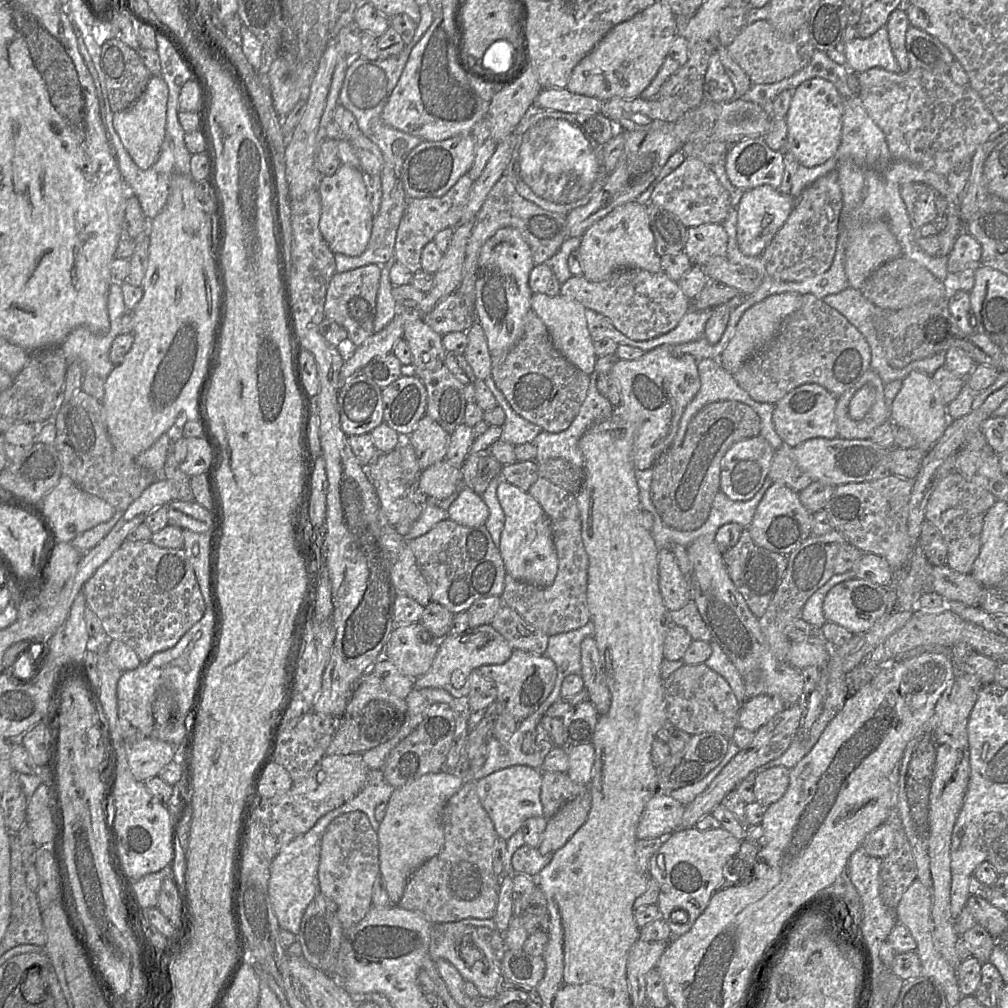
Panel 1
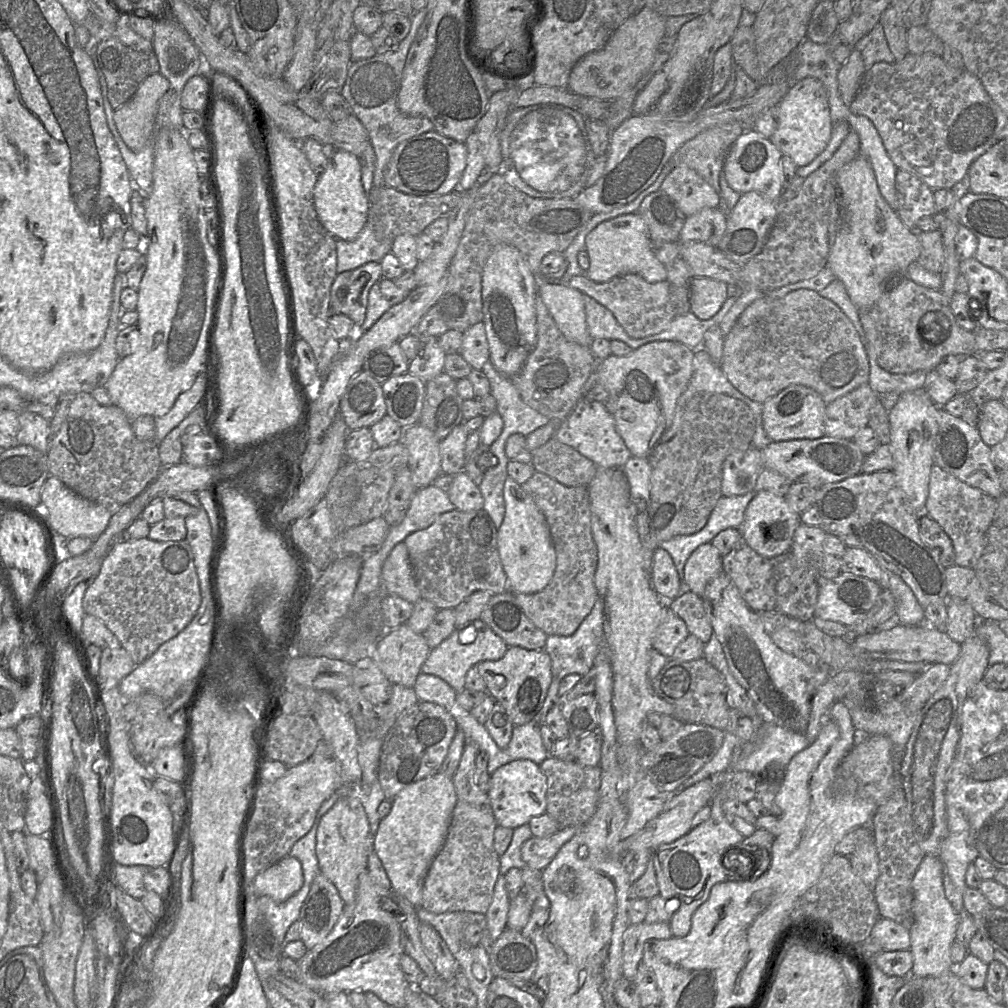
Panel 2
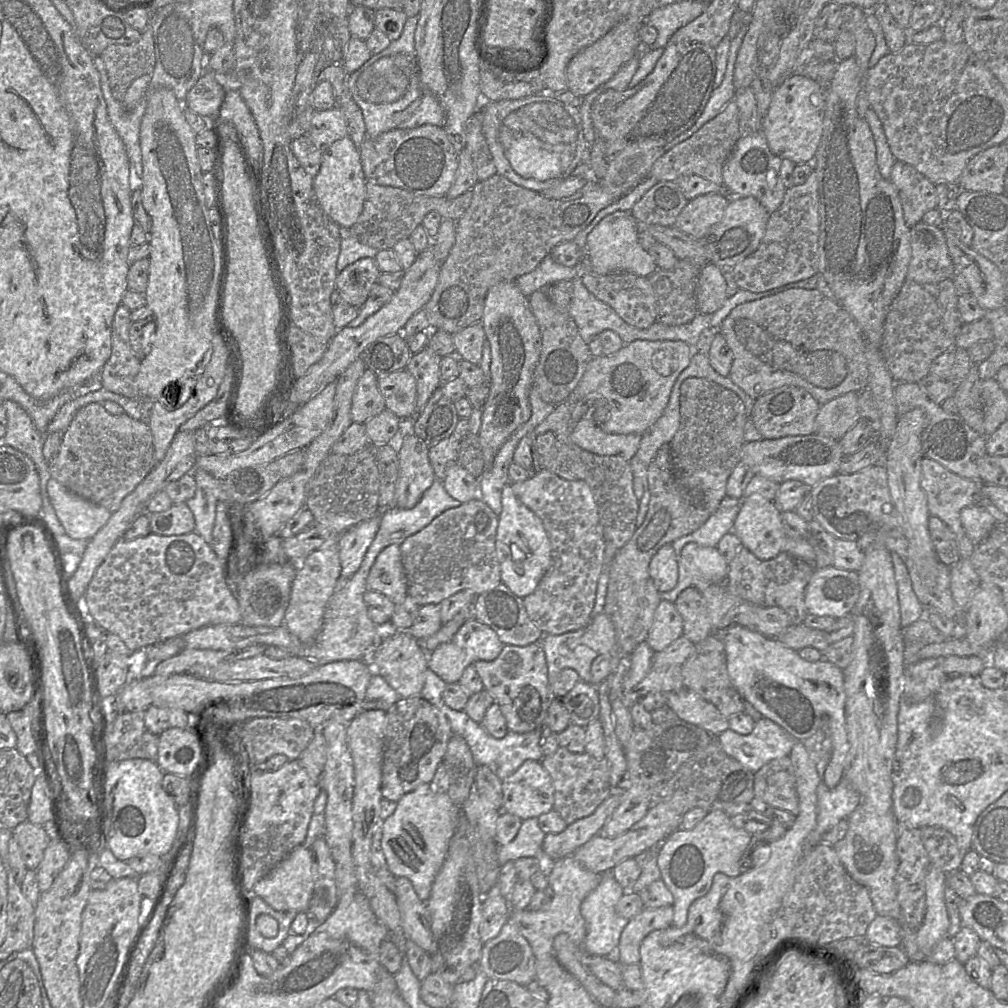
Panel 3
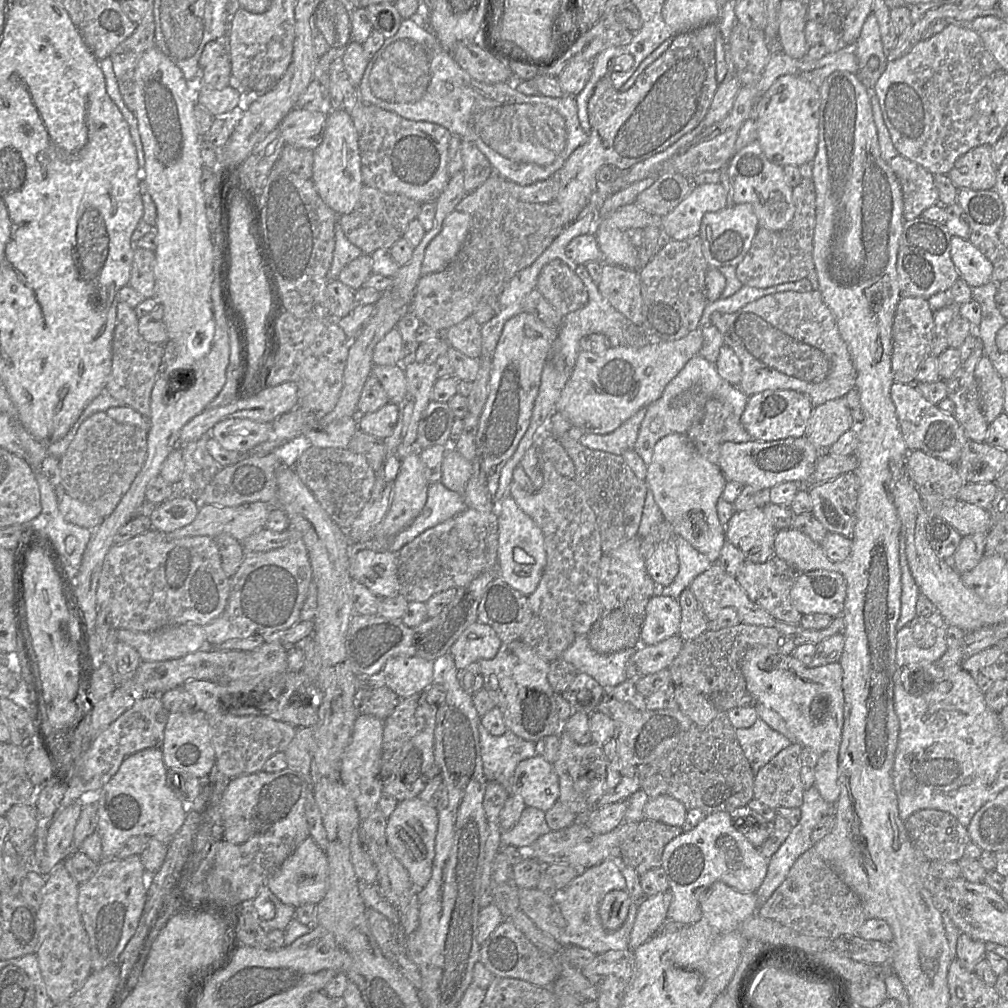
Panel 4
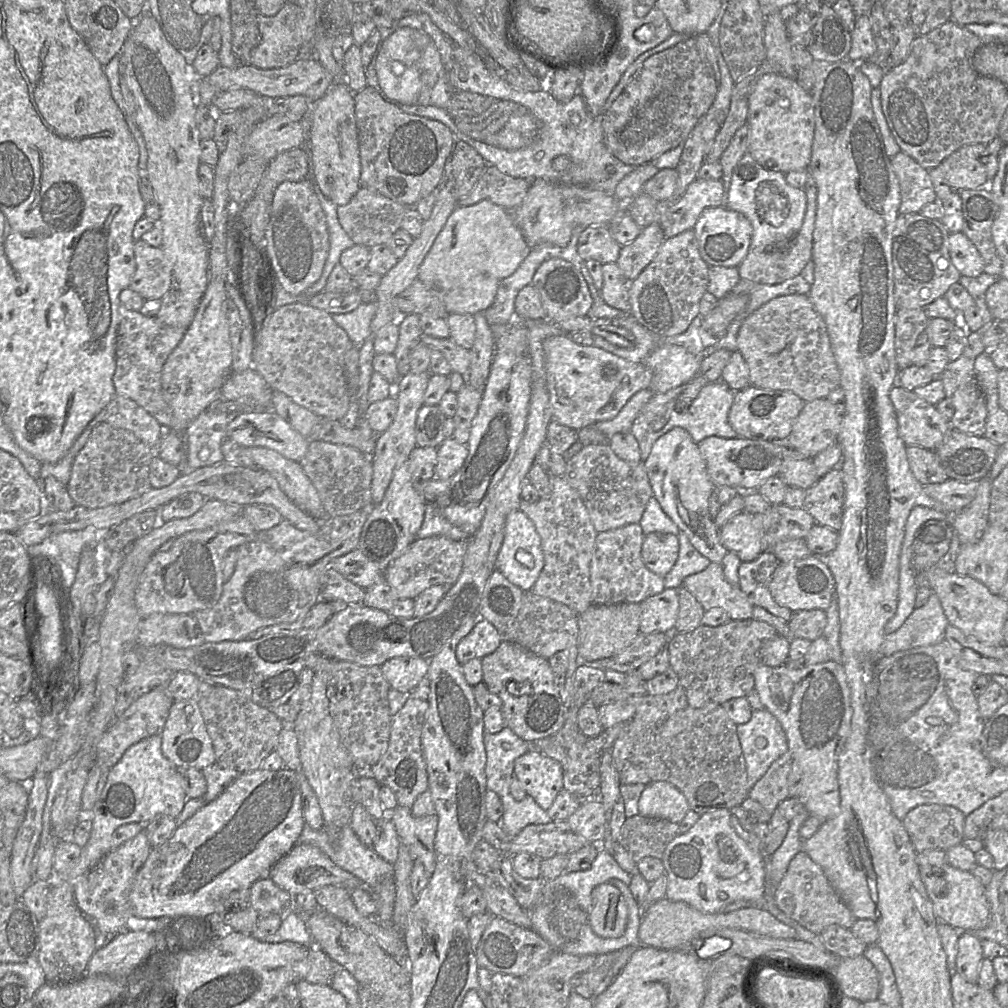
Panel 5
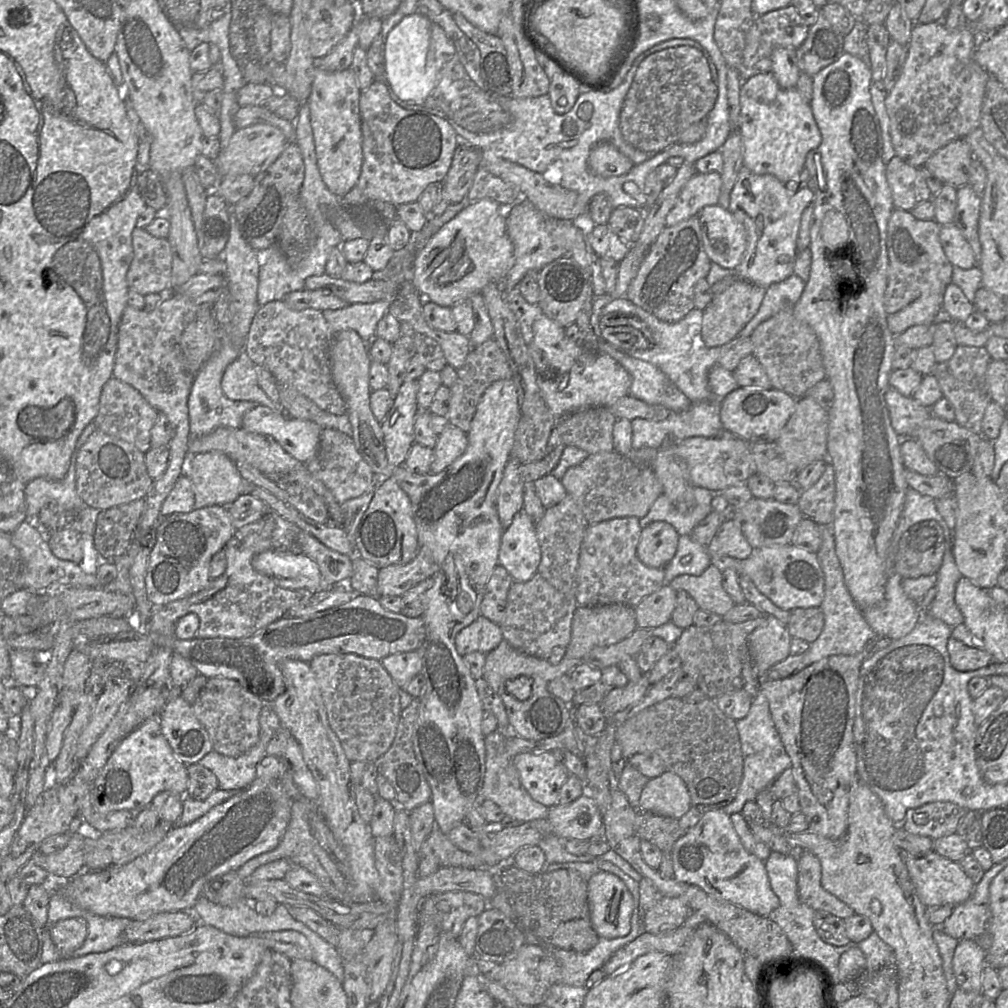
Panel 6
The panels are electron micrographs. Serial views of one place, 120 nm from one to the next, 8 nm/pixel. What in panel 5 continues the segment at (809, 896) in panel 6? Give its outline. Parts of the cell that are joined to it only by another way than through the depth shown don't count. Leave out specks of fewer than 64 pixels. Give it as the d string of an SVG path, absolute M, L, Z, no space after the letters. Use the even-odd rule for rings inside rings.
M799 851L775 890L775 903L788 917L815 934L831 924L850 929L856 917L831 886L822 868L804 851Z

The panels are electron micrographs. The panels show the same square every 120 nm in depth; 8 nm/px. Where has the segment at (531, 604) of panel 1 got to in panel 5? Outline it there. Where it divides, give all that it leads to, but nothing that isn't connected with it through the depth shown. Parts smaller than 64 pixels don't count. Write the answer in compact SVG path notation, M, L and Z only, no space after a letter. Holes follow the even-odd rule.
M545 443L535 462L550 475L552 492L549 498L531 503L521 500L519 510L535 525L541 538L544 566L531 592L535 595L560 602L578 615L592 604L590 583L590 562L593 556L597 532L591 522L587 508L578 492L563 477L550 474L551 446Z

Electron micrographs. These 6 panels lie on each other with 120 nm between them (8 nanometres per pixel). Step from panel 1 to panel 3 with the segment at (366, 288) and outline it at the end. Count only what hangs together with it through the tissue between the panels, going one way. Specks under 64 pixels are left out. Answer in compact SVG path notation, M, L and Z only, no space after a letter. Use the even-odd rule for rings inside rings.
M361 258L336 277L336 289L350 305L361 308L381 274L374 258Z

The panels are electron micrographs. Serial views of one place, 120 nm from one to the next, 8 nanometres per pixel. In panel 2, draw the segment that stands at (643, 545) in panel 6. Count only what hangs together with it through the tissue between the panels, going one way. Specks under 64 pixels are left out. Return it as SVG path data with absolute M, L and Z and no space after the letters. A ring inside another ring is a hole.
M662 548L654 551L651 565L652 586L663 600L677 598L680 577L671 555Z

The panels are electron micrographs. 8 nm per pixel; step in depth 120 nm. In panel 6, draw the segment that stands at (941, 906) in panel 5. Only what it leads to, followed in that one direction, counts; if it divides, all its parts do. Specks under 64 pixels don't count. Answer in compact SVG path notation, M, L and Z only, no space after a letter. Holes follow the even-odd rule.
M906 851L901 852L917 895L926 907L942 905L955 907L965 902L972 895L975 884L958 862L953 862L935 851L925 855L913 855Z

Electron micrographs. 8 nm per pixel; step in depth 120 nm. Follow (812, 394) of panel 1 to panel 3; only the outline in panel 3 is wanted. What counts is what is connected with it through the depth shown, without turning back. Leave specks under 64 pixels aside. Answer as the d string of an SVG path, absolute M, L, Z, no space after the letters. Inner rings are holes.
M783 386L755 399L752 421L764 439L816 433L815 420L821 405L803 388Z

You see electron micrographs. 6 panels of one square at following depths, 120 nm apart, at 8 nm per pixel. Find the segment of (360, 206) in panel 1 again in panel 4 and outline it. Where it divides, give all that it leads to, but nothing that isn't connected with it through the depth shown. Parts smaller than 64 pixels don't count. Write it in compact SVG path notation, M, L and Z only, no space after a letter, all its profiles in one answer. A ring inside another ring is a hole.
M341 109L329 111L322 142L313 150L313 157L311 179L319 196L338 215L351 213L359 201L364 184L358 134L350 113Z

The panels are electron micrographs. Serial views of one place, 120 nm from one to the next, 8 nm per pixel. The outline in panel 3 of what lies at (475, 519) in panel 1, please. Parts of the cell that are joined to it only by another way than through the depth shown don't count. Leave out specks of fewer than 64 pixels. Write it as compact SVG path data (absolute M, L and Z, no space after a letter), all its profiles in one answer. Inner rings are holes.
M458 462L449 466L442 482L447 493L461 503L478 497L478 479L474 478Z

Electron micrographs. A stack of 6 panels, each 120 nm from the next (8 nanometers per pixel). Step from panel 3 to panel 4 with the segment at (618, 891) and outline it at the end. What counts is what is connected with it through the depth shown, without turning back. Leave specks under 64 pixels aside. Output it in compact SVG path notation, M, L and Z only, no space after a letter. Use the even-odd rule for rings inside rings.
M608 858L598 865L587 868L564 888L557 889L553 899L559 905L566 921L564 935L569 945L588 949L594 954L629 949L629 938L636 919L638 903L634 901L631 904L625 922L617 930L606 930L599 916L600 904L605 895L612 890L626 890L626 888L626 880L621 872L620 863L617 859Z

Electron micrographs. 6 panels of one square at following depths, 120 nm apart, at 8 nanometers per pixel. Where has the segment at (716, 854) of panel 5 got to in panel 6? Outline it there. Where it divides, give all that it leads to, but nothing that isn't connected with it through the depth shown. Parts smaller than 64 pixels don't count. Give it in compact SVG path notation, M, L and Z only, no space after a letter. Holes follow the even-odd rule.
M722 809L703 813L698 823L677 839L670 853L673 878L679 882L696 885L709 895L763 917L768 917L779 906L764 861L746 851L730 815Z

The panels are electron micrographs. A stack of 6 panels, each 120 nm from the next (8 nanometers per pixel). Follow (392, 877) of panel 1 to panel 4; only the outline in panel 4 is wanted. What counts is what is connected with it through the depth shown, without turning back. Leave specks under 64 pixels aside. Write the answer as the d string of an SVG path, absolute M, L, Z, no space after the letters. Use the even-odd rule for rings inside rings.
M418 796L398 802L387 818L386 845L404 866L416 889L422 889L431 878L437 828L438 812L435 804L429 804Z

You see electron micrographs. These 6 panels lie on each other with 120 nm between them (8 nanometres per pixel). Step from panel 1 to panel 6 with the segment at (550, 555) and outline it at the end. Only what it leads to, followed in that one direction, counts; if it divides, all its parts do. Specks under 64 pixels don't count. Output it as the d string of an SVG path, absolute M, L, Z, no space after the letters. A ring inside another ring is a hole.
M520 510L514 515L512 524L502 534L498 564L509 572L514 581L527 582L537 573L541 557L536 524L524 510Z

